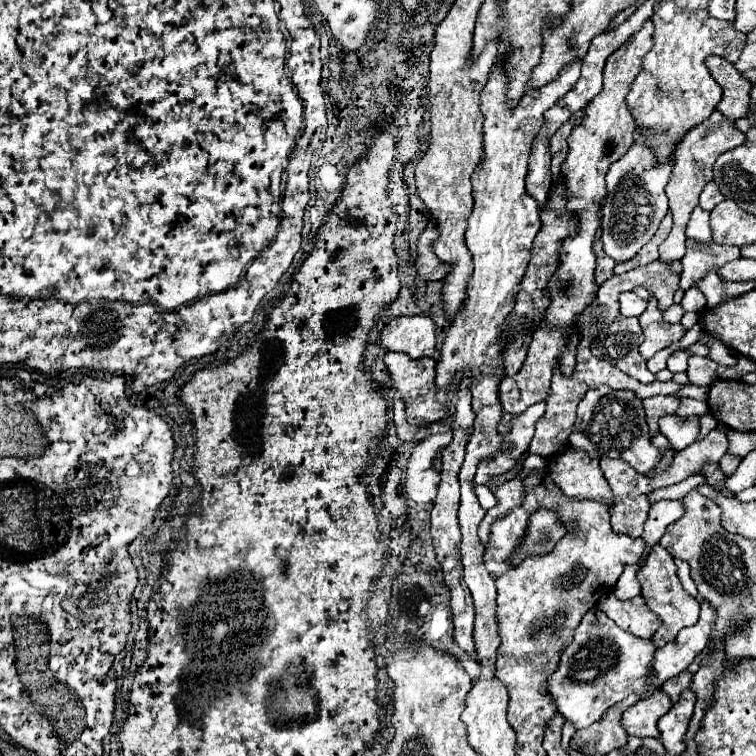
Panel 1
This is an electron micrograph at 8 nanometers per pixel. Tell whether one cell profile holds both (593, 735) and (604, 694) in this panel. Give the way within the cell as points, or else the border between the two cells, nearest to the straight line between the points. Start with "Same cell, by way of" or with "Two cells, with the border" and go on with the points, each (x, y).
Two cells, with the border (576, 730), (587, 728), (589, 725), (596, 723), (609, 707), (615, 706), (629, 695), (640, 694), (641, 697)

